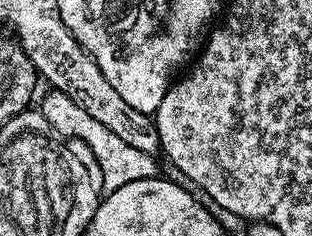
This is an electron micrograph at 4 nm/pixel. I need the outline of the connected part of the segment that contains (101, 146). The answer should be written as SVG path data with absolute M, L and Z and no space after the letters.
M50 89L39 104L40 113L45 116L55 133L64 140L83 140L90 152L92 159L98 164L98 170L102 176L103 194L115 192L125 184L133 183L134 180L149 179L156 177L158 173L154 161L156 159L145 152L136 150L130 144L126 144L111 132L104 124L94 120L83 107L77 106L69 96L57 89Z

